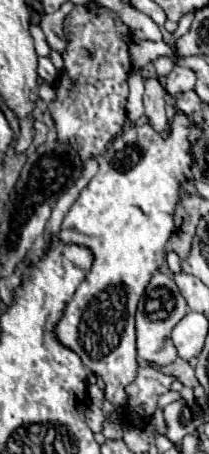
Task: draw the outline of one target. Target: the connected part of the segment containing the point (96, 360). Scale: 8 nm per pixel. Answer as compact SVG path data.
M183 113L175 115L169 139L161 139L157 131L153 131L149 125L127 127L109 143L107 151L97 157L97 175L79 193L77 201L71 205L61 225L59 239L65 245L85 245L93 253L93 265L85 281L77 287L73 299L65 305L65 311L55 325L55 337L61 345L75 351L93 375L105 381L105 399L109 399L117 407L117 411L123 411L127 403L125 385L129 385L137 375L135 309L151 275L159 269L159 263L165 261L165 245L173 233L173 211L177 207L181 185L185 183L187 171L193 161L187 135L189 119Z

